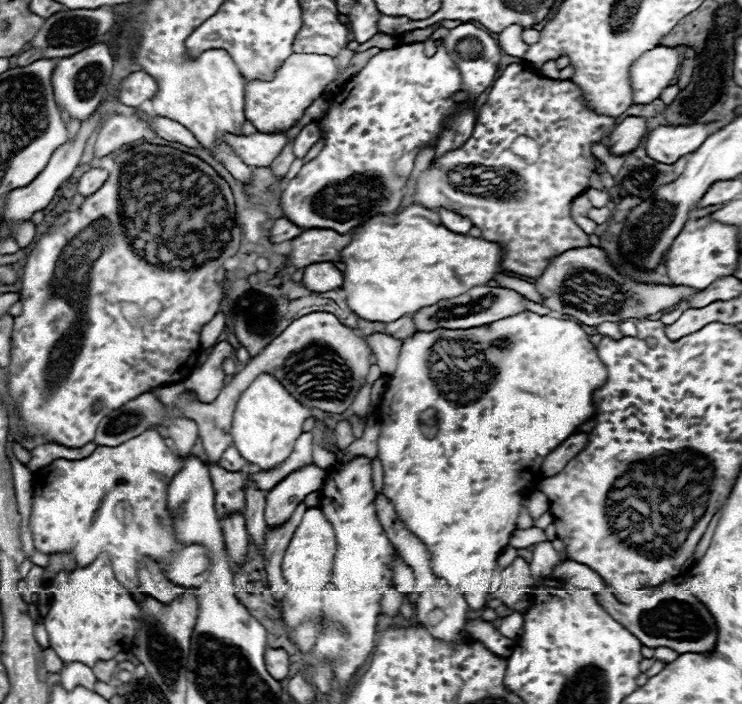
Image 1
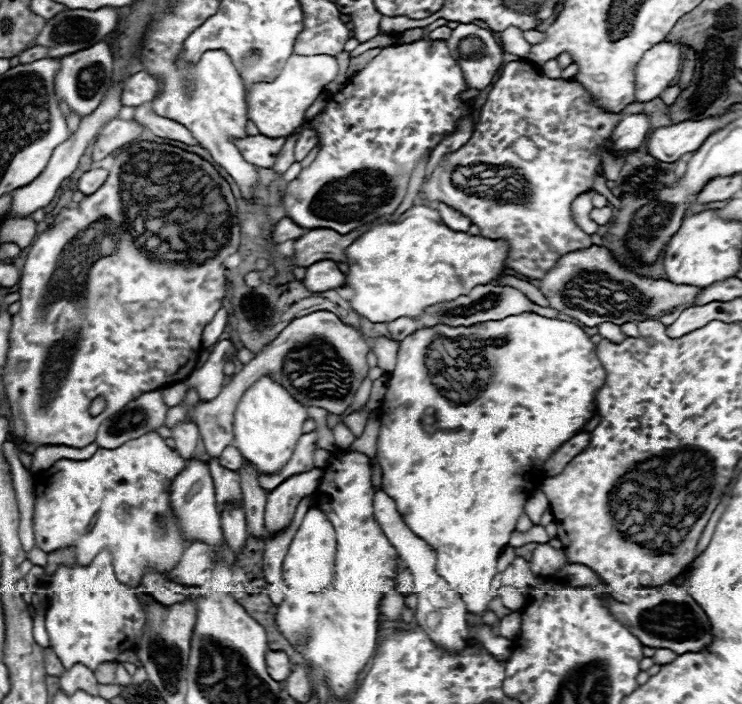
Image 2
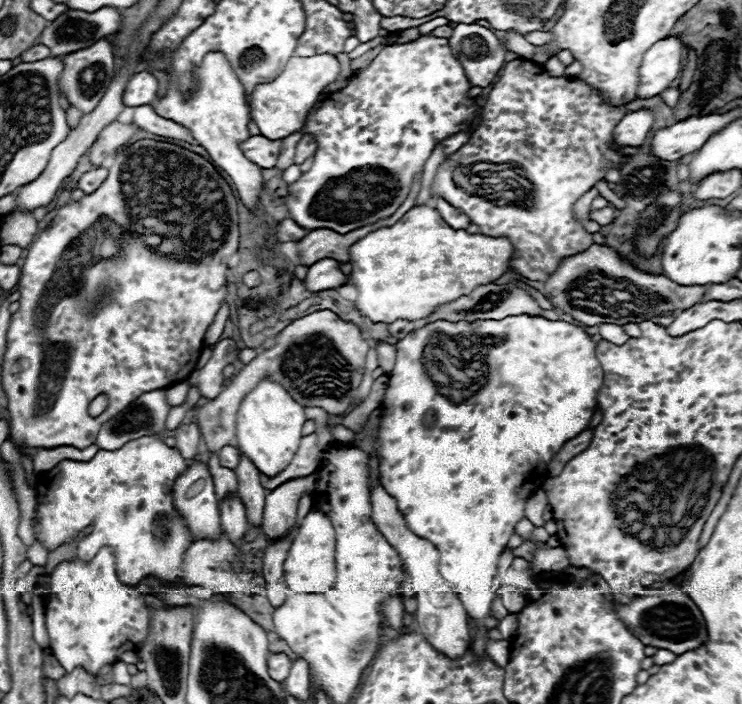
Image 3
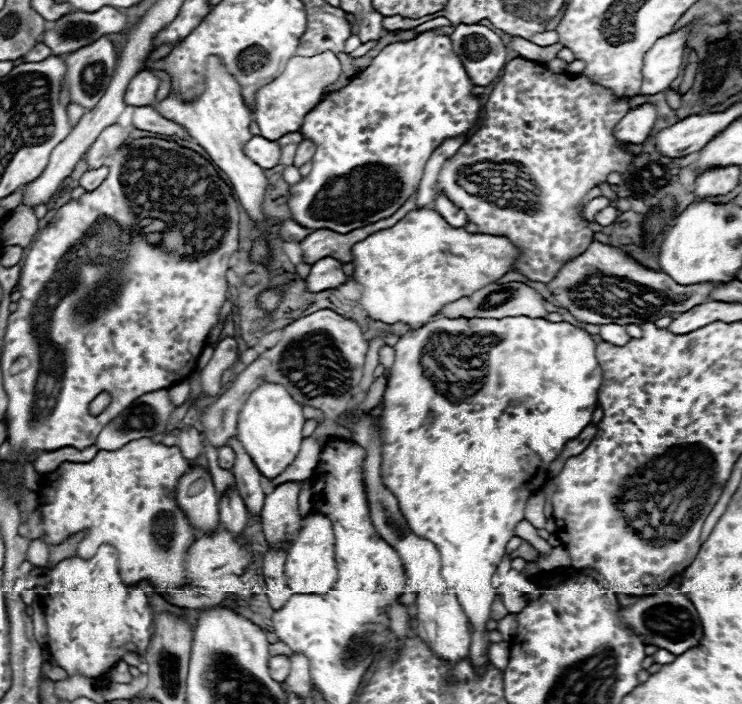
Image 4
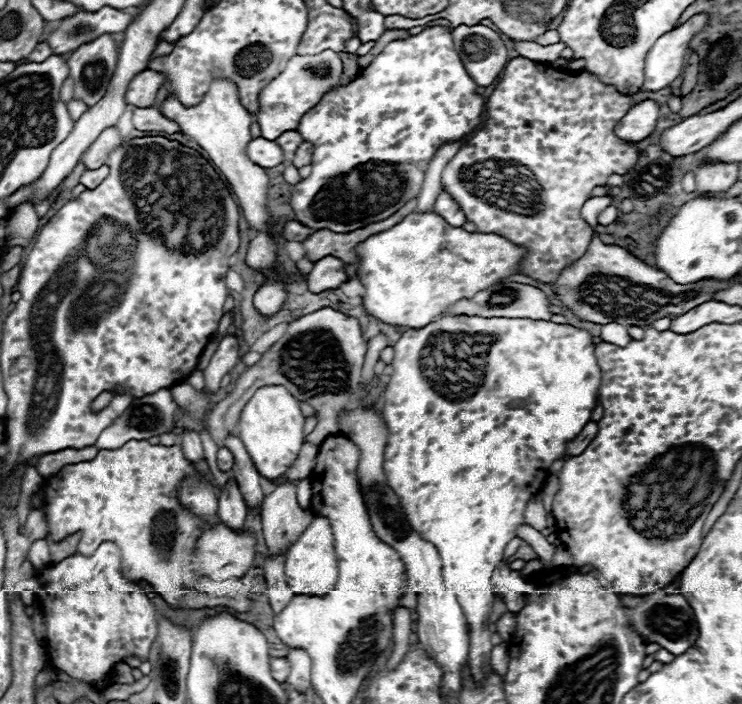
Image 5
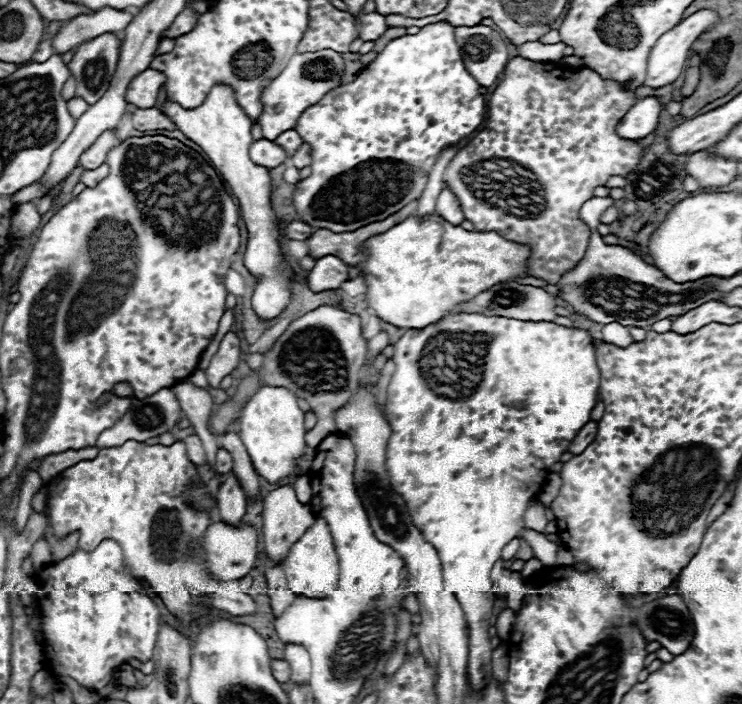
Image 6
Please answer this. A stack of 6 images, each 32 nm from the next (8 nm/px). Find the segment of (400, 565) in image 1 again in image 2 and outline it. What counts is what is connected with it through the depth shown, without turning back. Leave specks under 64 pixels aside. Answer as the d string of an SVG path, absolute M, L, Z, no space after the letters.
M400 568L400 570L398 570L398 590L400 590L404 596L410 594L410 592L414 592L414 588L412 588L412 576L410 576L408 568Z

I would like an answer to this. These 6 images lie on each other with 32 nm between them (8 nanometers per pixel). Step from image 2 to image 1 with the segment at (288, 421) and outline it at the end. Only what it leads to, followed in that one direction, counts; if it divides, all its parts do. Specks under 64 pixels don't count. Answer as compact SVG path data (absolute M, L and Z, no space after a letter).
M260 374L242 392L236 404L232 420L232 444L248 462L262 470L270 470L290 456L294 442L302 434L302 424L310 416L310 410L288 394L288 390L272 374Z

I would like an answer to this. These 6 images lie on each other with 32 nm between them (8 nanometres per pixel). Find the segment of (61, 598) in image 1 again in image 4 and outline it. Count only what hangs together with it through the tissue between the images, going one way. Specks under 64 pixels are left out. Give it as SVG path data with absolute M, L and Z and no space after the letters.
M100 546L90 560L78 556L62 560L44 576L48 580L48 596L44 598L48 650L68 674L80 672L98 678L126 652L142 654L146 650L154 632L152 608L138 588L120 580L114 546Z

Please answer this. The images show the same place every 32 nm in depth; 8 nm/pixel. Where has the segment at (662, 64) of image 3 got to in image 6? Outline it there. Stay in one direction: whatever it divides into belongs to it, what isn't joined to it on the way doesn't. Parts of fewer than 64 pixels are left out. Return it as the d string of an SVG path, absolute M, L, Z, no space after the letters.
M700 10L690 18L682 20L676 28L660 36L648 54L648 68L644 86L662 88L672 84L684 70L684 62L692 48L692 42L718 22L718 14L712 10Z

